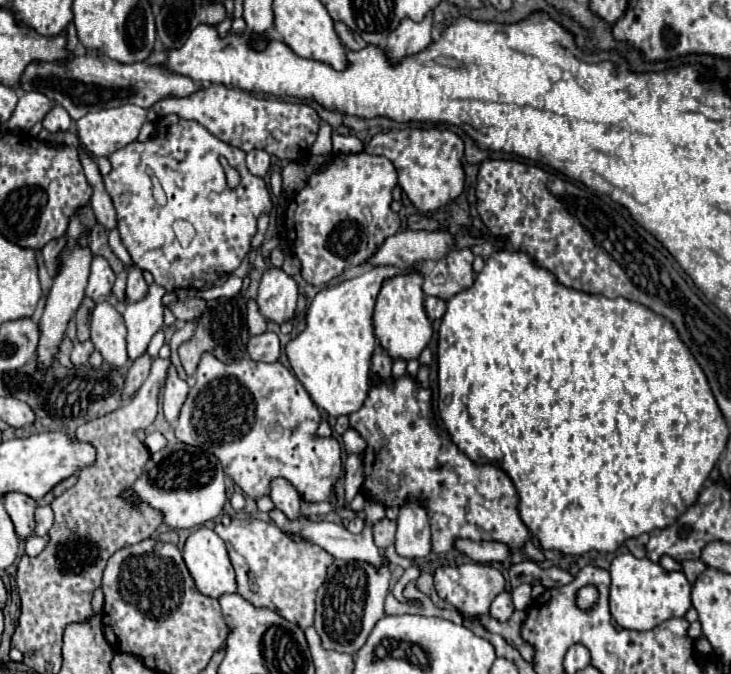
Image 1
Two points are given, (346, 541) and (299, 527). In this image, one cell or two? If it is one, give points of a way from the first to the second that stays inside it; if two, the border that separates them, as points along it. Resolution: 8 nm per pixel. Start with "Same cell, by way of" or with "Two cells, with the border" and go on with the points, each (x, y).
Same cell, by way of (337, 543)

